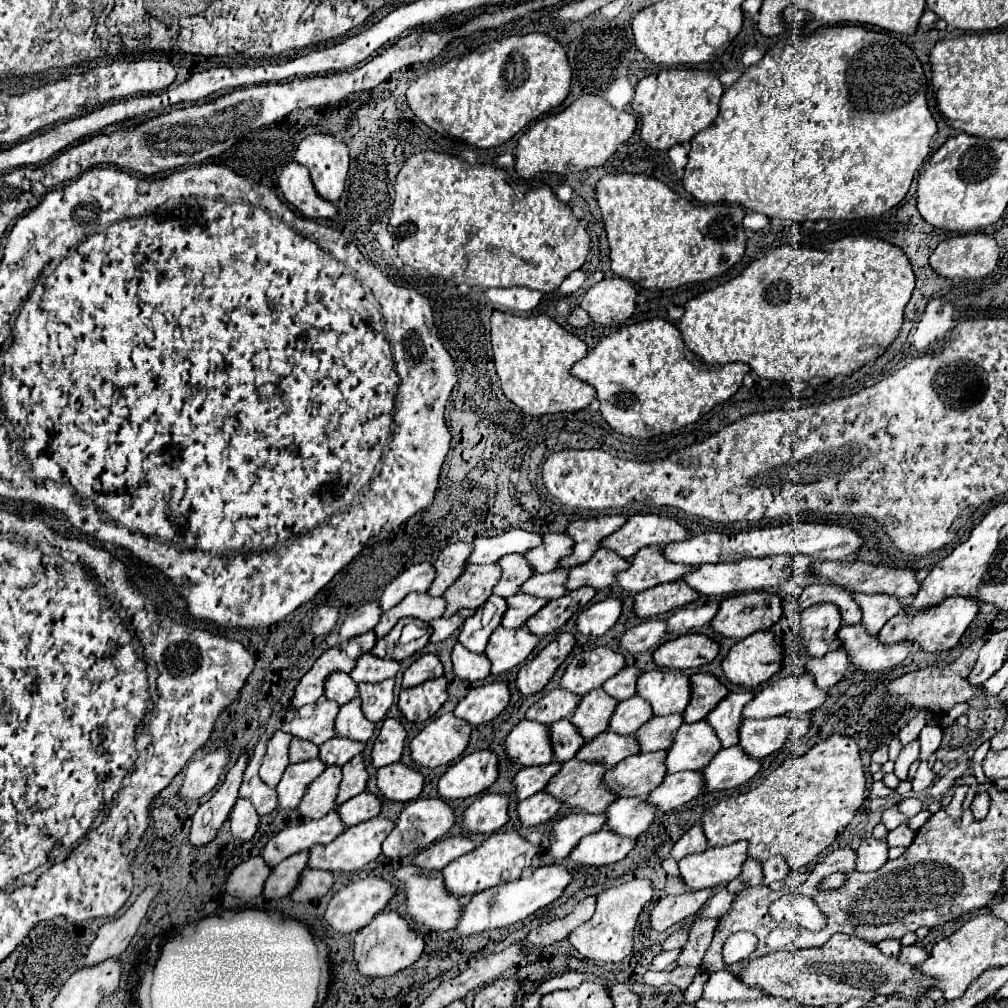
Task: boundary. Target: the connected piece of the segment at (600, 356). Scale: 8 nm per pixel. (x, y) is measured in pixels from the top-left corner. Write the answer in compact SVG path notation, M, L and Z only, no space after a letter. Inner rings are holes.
M649 319L623 327L605 337L587 357L577 361L569 373L595 389L601 403L599 413L613 431L627 437L651 439L661 433L683 429L699 421L701 415L709 413L715 405L727 401L741 387L743 377L749 373L749 367L745 363L729 363L717 369L707 369L701 361L693 357L693 351L685 347L683 337L673 323L665 319Z

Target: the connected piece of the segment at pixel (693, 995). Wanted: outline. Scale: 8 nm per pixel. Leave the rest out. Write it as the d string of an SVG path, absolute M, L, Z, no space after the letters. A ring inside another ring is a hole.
M699 969L697 975L693 977L693 983L683 991L685 1003L695 1003L695 1001L701 997L701 993L703 993L703 985L705 985L707 979L709 979L709 973L705 973L705 969Z

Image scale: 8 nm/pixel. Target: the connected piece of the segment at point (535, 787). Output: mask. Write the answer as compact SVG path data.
M551 761L547 765L539 765L539 767L523 767L513 779L519 801L543 791L545 785L549 783L549 779L561 769L561 765L563 763L559 763L559 761Z

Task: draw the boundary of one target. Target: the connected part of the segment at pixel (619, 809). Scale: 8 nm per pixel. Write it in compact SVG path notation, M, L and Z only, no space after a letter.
M619 797L607 809L607 827L621 837L639 837L655 821L657 807L649 805L647 799Z

